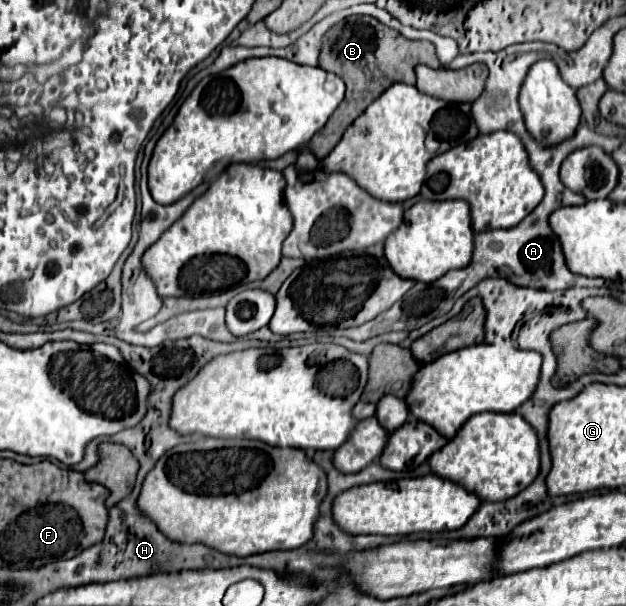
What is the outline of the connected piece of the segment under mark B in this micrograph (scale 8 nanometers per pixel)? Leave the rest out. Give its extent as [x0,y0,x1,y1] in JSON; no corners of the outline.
[320,16,440,106]

